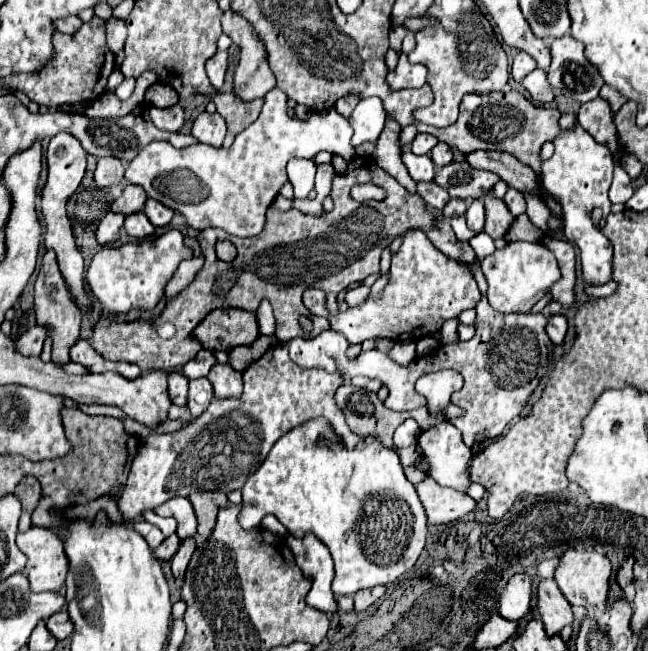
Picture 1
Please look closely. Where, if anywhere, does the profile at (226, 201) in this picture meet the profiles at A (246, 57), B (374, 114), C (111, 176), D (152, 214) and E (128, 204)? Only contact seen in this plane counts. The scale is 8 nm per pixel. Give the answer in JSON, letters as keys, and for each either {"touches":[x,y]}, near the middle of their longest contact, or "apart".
{"A":{"touches":[268,91]},"B":{"touches":[352,134]},"C":{"touches":[123,172]},"D":{"touches":[162,204]},"E":{"touches":[139,187]}}

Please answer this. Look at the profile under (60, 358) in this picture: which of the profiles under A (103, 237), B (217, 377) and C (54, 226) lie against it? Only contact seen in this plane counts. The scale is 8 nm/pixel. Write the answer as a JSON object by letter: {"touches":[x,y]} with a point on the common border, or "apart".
{"A":"apart","B":"apart","C":{"touches":[65,281]}}

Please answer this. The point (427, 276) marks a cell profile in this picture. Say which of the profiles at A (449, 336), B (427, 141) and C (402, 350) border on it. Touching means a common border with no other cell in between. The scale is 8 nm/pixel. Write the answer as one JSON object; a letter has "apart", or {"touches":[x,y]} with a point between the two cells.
{"A":{"touches":[446,320]},"B":"apart","C":{"touches":[406,339]}}

